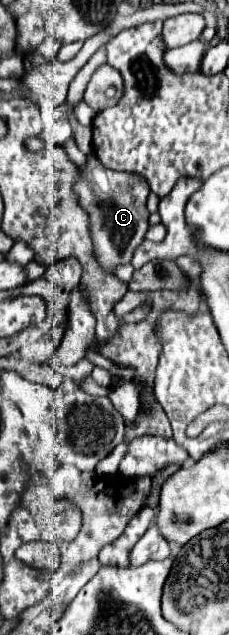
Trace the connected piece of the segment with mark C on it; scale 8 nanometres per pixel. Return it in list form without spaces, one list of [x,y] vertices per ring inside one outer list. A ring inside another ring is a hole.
[[[95,156],[87,158],[87,166],[81,168],[81,176],[75,184],[75,192],[83,202],[83,208],[91,214],[93,234],[95,234],[95,254],[99,264],[111,272],[117,264],[129,264],[135,246],[145,240],[149,230],[149,210],[147,210],[147,182],[129,172],[113,172],[105,168]]]

